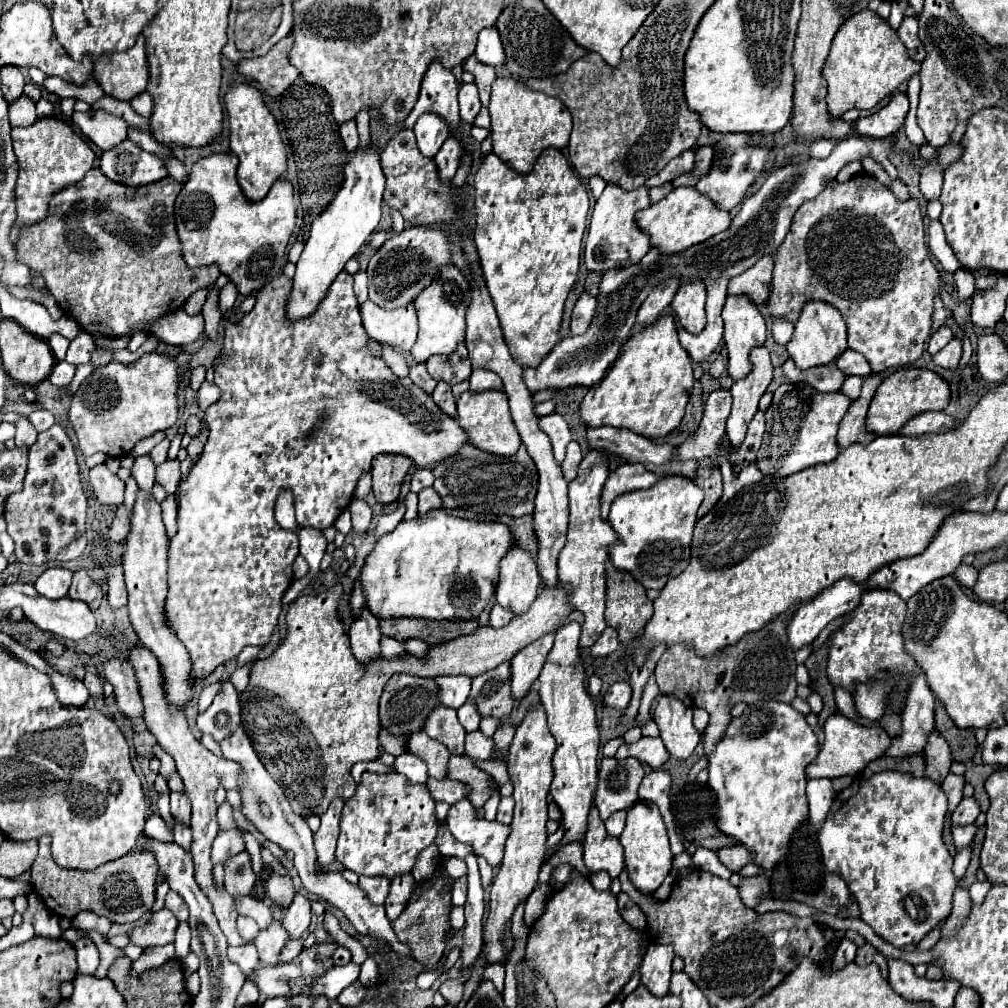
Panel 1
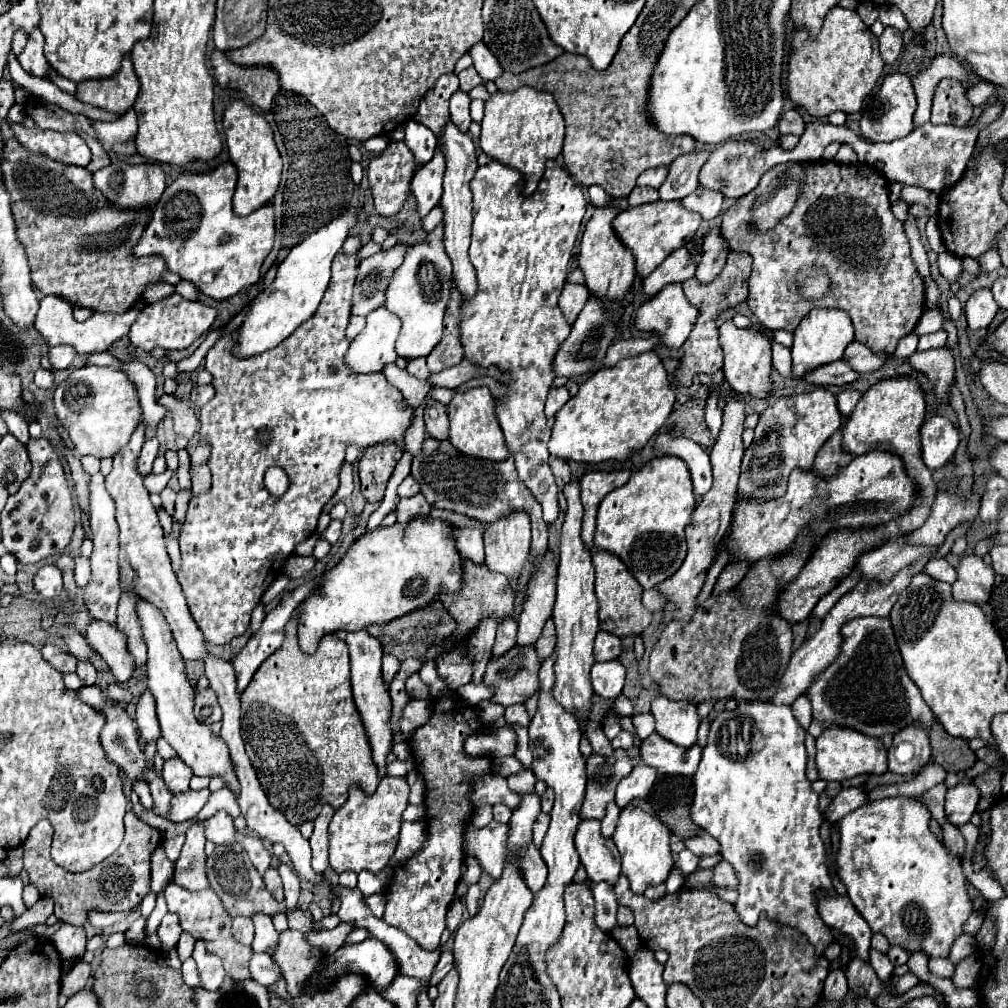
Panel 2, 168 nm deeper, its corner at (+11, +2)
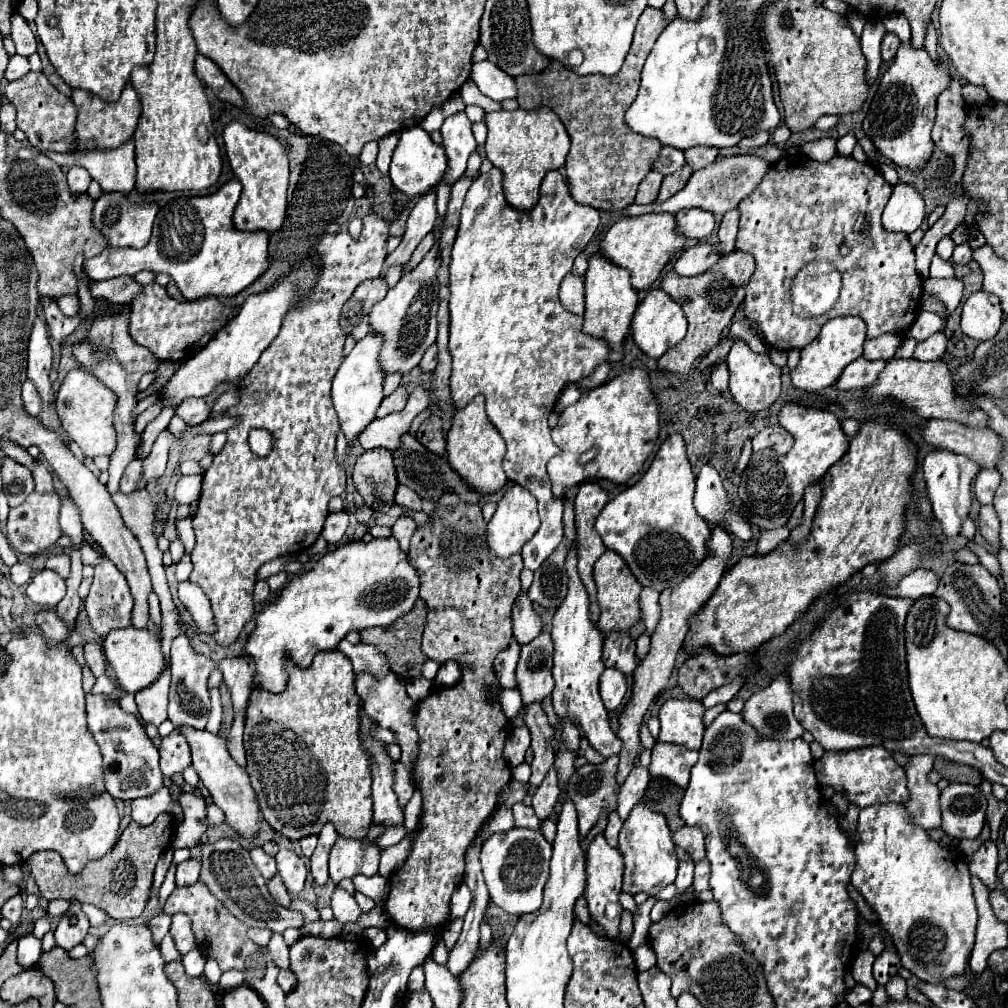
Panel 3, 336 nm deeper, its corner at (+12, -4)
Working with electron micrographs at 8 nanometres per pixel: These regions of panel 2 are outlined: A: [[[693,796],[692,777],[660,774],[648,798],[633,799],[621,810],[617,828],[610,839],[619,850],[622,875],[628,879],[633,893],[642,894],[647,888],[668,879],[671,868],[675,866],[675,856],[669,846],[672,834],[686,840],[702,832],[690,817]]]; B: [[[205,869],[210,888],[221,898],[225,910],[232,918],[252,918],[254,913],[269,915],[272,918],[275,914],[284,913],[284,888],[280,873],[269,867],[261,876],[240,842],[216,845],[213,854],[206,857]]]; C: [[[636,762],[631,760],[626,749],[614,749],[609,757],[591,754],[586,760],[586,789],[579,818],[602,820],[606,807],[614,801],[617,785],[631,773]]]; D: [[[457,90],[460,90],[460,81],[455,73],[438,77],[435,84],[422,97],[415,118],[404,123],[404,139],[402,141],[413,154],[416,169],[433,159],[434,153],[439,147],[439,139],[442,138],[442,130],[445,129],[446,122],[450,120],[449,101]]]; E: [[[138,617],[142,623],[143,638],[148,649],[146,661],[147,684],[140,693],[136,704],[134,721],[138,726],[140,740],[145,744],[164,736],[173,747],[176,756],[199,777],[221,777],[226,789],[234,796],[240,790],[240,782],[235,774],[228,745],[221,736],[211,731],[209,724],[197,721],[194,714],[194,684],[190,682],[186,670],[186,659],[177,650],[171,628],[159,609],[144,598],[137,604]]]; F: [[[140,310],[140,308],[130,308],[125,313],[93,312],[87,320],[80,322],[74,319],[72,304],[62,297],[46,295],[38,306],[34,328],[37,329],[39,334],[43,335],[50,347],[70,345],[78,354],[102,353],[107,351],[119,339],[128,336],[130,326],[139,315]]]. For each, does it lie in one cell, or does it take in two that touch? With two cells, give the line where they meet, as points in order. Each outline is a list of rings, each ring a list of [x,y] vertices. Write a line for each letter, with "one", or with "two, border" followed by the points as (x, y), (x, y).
A: two, border (648, 798), (647, 800), (653, 810), (671, 834)
B: two, border (262, 876), (266, 890), (282, 903)
C: one
D: two, border (413, 119), (424, 124), (438, 139)
E: two, border (148, 687), (149, 692), (153, 696), (162, 735)
F: one

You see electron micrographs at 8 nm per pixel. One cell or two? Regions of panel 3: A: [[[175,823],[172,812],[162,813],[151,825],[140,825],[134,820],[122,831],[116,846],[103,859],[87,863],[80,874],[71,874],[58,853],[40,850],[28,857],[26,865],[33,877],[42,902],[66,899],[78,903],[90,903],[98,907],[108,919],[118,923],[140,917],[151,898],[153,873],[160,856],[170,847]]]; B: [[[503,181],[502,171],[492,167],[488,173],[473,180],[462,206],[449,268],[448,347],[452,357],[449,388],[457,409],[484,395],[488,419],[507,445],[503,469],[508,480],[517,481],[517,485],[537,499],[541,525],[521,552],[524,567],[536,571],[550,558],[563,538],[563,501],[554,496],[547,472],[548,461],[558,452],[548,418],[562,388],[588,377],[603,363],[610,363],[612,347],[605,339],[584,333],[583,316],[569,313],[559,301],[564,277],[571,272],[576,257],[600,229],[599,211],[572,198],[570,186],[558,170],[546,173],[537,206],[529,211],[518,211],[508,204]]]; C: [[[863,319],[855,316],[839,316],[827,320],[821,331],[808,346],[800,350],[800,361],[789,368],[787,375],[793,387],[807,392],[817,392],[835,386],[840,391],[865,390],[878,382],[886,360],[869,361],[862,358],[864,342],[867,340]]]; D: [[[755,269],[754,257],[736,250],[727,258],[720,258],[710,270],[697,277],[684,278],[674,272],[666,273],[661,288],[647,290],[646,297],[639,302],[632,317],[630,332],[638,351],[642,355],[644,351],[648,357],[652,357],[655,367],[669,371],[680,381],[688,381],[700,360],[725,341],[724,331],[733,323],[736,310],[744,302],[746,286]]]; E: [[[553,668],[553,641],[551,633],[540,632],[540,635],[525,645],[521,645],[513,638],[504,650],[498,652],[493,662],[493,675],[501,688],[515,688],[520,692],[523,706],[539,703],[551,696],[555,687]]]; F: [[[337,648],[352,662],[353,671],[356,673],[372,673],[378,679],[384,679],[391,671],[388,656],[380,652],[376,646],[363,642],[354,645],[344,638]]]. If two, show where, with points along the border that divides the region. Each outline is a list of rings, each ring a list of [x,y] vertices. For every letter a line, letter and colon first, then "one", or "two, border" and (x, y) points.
A: one
B: one
C: two, border (861, 356), (852, 361), (840, 373), (833, 383), (834, 385)
D: two, border (660, 288), (681, 306), (686, 319), (687, 329), (681, 340), (654, 361)
E: two, border (521, 645), (514, 669), (515, 688)
F: one

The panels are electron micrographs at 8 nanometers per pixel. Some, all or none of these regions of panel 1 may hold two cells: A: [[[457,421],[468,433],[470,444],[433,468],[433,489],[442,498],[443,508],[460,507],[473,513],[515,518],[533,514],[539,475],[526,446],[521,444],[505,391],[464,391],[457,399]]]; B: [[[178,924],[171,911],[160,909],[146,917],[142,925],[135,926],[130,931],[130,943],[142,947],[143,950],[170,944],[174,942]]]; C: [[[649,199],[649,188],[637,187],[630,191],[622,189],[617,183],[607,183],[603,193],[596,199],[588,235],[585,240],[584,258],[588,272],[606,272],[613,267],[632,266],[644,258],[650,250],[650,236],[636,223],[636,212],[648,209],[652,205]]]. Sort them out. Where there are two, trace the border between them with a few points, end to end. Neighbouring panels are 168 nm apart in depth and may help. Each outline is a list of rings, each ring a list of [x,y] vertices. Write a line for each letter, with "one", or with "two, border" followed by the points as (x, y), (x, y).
A: two, border (470, 444), (474, 444), (487, 452), (504, 456), (513, 454), (521, 444)
B: one
C: one

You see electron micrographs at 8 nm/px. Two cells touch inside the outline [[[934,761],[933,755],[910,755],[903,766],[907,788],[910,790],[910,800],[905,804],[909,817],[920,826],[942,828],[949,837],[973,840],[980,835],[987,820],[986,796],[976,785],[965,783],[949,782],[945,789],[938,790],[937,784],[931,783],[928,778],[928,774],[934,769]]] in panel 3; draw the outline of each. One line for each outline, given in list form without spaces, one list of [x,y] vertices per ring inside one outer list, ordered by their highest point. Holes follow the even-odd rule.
[[[910,755],[908,762],[903,766],[907,788],[910,790],[910,800],[905,807],[914,823],[926,828],[941,828],[942,824],[939,804],[941,790],[928,778],[928,774],[934,769],[934,761],[933,755]]]
[[[949,782],[949,785],[941,790],[939,804],[942,814],[941,828],[945,831],[945,834],[949,837],[956,837],[961,840],[973,840],[980,835],[987,820],[987,799],[976,785]]]

